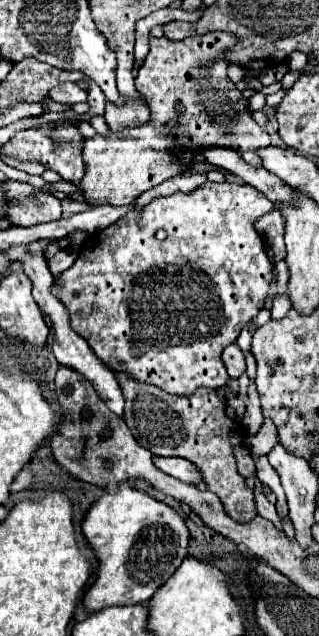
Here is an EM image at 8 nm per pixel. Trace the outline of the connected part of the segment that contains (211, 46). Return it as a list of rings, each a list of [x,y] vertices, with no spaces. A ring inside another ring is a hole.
[[[208,32],[180,42],[172,42],[166,36],[150,38],[150,52],[136,76],[136,88],[148,100],[150,120],[122,132],[110,130],[108,136],[96,134],[84,142],[82,156],[88,172],[80,186],[90,202],[130,204],[142,192],[184,172],[188,166],[180,156],[188,154],[192,158],[190,168],[204,162],[200,152],[208,146],[232,148],[236,152],[270,146],[270,136],[252,118],[248,98],[226,74],[230,64],[224,60],[224,54],[236,42],[236,36],[230,32]],[[176,100],[184,104],[184,112],[176,112]]]

